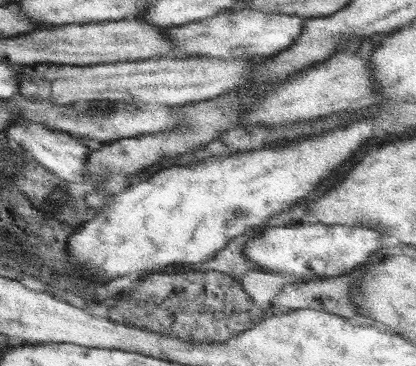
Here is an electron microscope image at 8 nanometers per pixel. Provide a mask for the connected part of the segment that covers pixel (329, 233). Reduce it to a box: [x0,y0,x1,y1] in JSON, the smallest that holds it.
[244,223,385,282]

